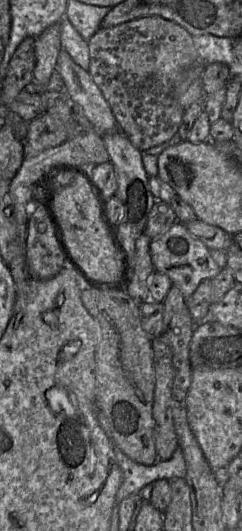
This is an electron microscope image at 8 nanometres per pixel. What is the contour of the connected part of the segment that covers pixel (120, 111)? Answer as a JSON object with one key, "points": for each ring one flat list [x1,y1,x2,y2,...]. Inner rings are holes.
{"points":[[146,16,111,28,100,28,87,42,90,57,88,71,108,102,118,129,140,151,168,141,179,129,185,109,175,99,174,87,191,70,206,66,200,60,193,37,173,21,161,16]]}

